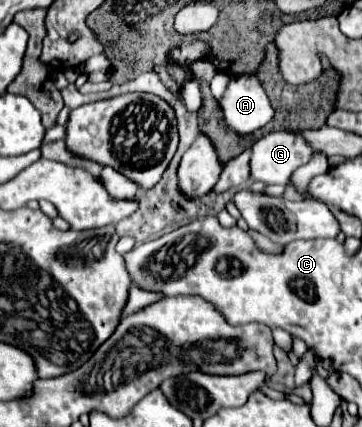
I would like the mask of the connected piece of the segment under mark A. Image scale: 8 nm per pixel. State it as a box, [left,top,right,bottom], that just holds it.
[220,75,275,135]

